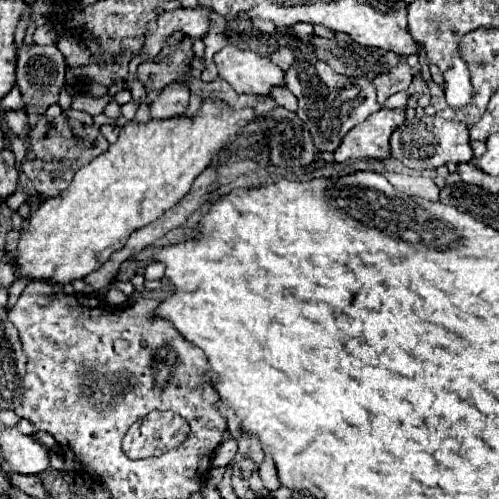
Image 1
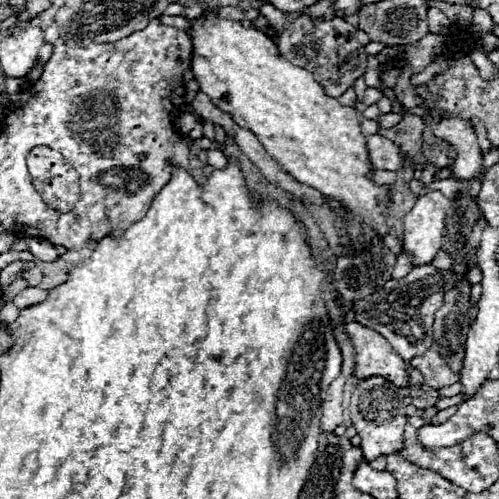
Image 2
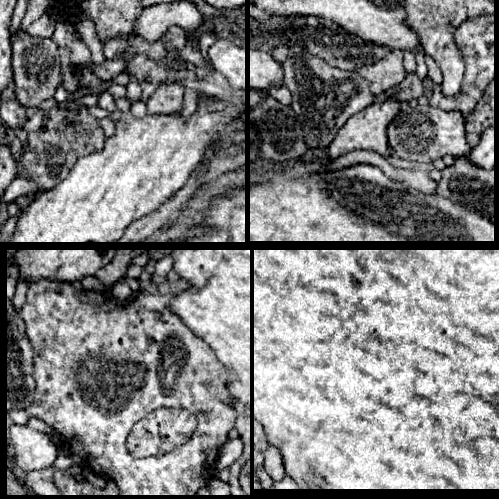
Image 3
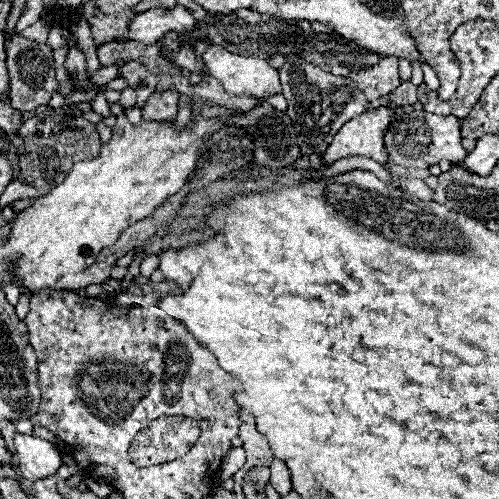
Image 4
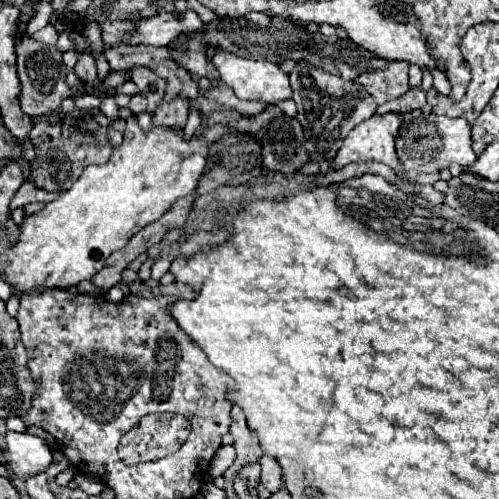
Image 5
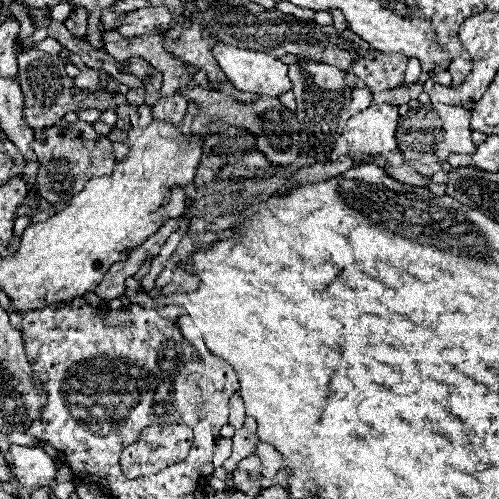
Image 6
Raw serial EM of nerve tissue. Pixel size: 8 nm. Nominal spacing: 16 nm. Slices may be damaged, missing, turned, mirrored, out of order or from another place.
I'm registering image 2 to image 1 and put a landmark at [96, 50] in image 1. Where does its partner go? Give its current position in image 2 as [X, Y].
[428, 72]

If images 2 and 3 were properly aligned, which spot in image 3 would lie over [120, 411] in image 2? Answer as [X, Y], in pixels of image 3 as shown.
[398, 387]

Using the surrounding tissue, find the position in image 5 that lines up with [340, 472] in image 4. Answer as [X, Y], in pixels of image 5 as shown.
[330, 469]

